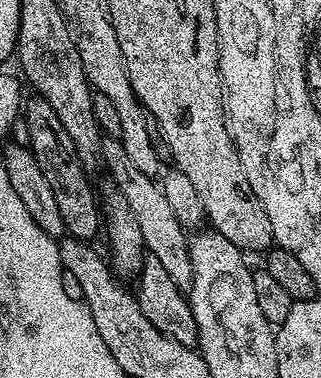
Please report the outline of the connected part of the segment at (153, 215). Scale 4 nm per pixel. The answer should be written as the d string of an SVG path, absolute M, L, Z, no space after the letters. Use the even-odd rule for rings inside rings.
M117 137L103 138L102 163L110 170L110 175L114 178L113 186L120 193L124 193L124 198L128 201L128 209L132 209L132 214L136 216L136 222L140 225L140 237L144 237L144 245L148 254L156 257L160 265L164 265L168 277L172 277L173 283L181 291L189 292L192 285L192 257L190 256L188 231L177 220L175 210L168 205L161 186L151 176L140 173L136 165L132 165L128 153L124 153L121 139Z

